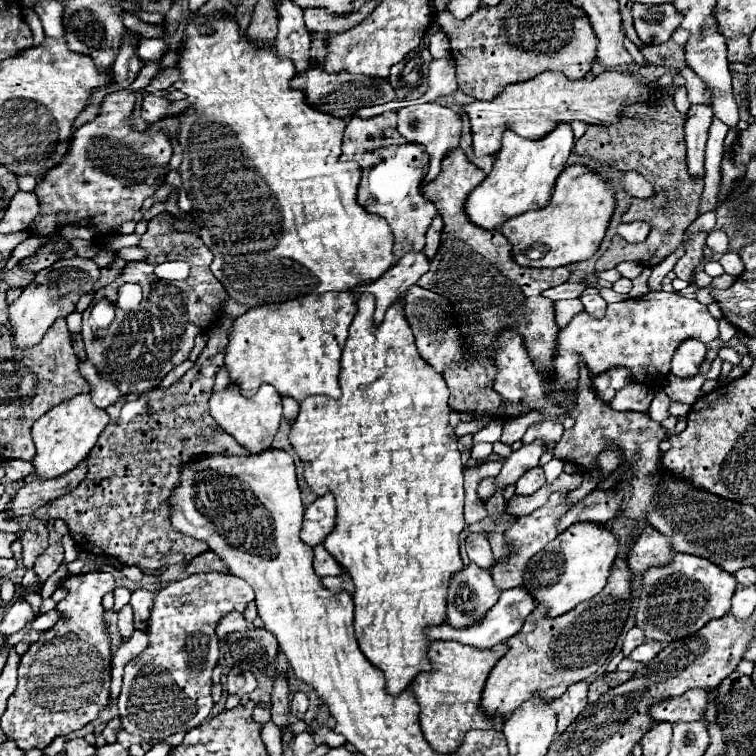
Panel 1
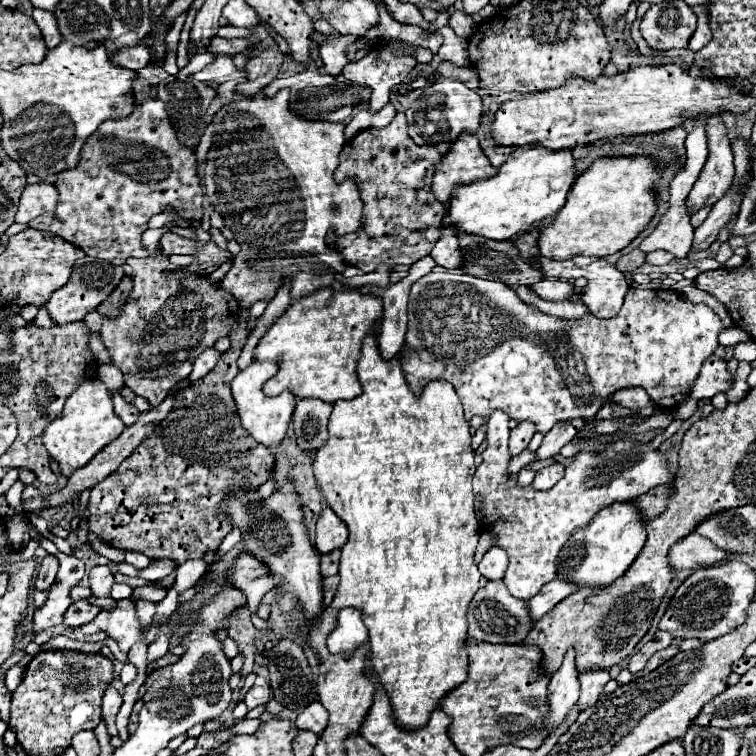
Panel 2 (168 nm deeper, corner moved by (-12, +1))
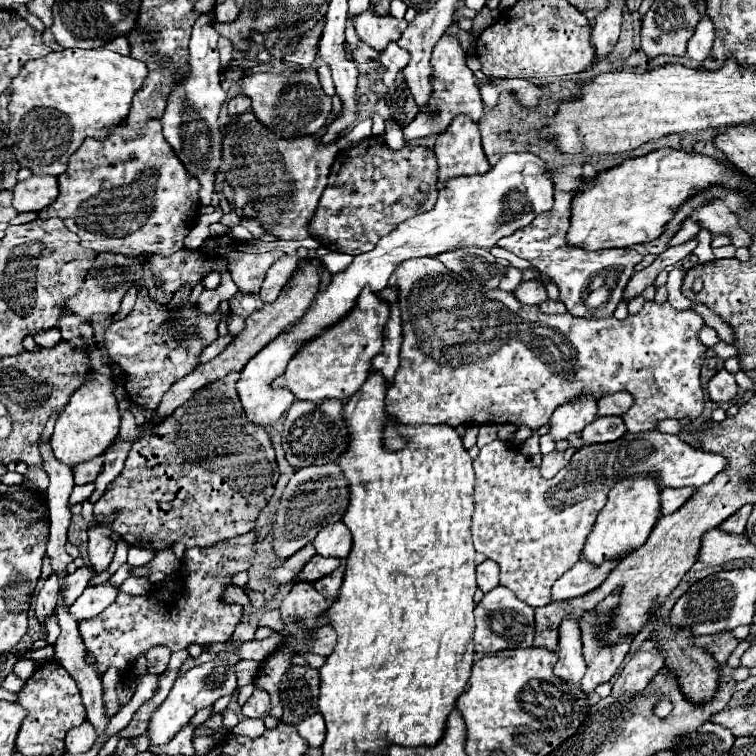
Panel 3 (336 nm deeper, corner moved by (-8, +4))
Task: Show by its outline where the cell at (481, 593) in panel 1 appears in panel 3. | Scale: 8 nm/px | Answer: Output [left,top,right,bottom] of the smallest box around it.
[474,587,534,655]

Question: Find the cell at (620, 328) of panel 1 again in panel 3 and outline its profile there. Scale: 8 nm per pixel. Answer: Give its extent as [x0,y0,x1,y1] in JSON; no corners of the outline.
[386,257,706,433]

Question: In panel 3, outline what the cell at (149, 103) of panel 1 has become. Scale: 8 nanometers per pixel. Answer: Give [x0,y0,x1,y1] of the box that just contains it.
[162,11,226,205]

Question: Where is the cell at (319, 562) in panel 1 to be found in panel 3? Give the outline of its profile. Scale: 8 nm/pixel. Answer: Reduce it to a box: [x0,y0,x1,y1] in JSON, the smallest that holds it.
[298,555,340,583]

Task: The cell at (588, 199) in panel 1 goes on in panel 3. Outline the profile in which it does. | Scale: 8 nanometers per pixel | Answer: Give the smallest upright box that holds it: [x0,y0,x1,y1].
[568,149,754,251]

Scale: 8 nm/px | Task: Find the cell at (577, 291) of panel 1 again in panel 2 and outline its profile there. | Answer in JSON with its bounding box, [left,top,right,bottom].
[532,280,574,300]

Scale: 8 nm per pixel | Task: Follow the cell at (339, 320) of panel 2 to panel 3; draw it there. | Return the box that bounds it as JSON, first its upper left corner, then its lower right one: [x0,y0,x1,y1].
[272,287,390,403]

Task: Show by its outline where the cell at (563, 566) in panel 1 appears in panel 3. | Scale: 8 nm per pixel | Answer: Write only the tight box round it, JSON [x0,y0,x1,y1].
[582,475,662,563]

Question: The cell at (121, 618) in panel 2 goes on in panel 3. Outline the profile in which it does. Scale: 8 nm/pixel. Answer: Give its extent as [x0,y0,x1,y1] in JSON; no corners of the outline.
[80,531,256,677]

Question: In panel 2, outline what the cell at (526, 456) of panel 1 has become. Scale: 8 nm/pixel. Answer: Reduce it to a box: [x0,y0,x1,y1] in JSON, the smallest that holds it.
[536,420,586,460]

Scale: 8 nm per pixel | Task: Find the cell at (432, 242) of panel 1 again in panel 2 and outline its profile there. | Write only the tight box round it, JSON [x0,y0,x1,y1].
[430,226,460,268]

